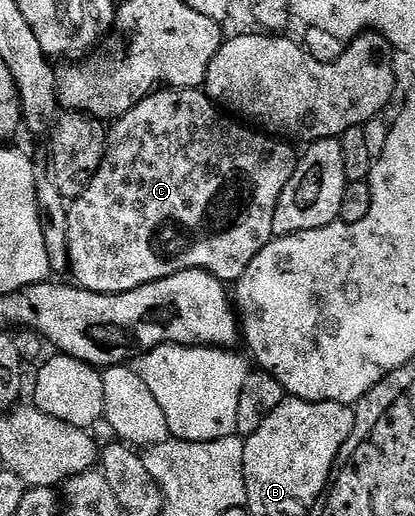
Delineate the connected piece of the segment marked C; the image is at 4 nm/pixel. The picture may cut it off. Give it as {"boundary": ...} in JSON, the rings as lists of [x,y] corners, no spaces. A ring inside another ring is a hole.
{"boundary":[[[159,88],[109,127],[109,145],[100,168],[92,176],[88,188],[84,188],[82,195],[73,199],[68,206],[69,273],[74,274],[75,283],[96,284],[100,294],[123,294],[185,270],[206,270],[210,274],[215,274],[224,283],[237,283],[244,268],[248,268],[248,264],[252,264],[256,255],[274,238],[272,220],[276,212],[276,204],[280,200],[282,189],[288,184],[294,171],[296,153],[294,154],[295,147],[289,141],[279,140],[254,128],[247,128],[233,117],[222,118],[222,114],[223,111],[215,106],[201,89]]]}

